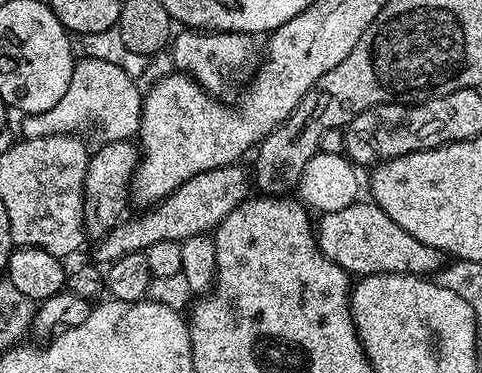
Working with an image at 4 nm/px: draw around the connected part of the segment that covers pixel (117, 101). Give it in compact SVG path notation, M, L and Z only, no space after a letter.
M83 56L75 62L68 91L61 96L56 106L48 111L25 114L21 118L21 136L28 139L68 135L77 130L74 128L90 121L100 127L105 140L129 140L141 130L144 95L137 85L137 80L120 67Z

